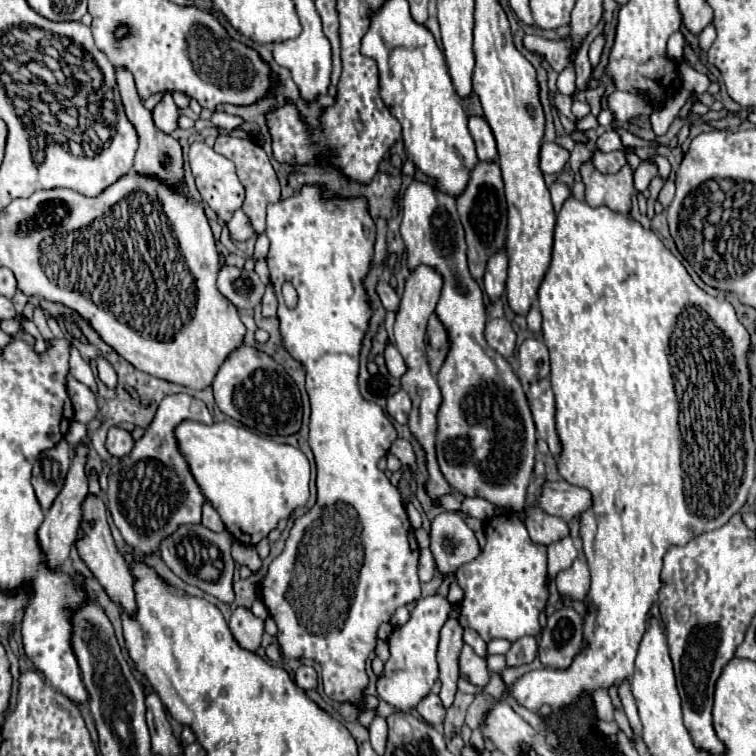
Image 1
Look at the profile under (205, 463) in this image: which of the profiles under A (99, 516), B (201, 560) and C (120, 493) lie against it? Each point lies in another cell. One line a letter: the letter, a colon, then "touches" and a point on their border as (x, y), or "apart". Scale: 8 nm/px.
A: apart
B: touches (230, 534)
C: touches (183, 455)

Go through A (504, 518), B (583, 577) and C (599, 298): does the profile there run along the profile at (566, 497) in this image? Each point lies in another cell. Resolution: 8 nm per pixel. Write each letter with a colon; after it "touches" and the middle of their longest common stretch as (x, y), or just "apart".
A: apart
B: apart
C: touches (581, 487)

